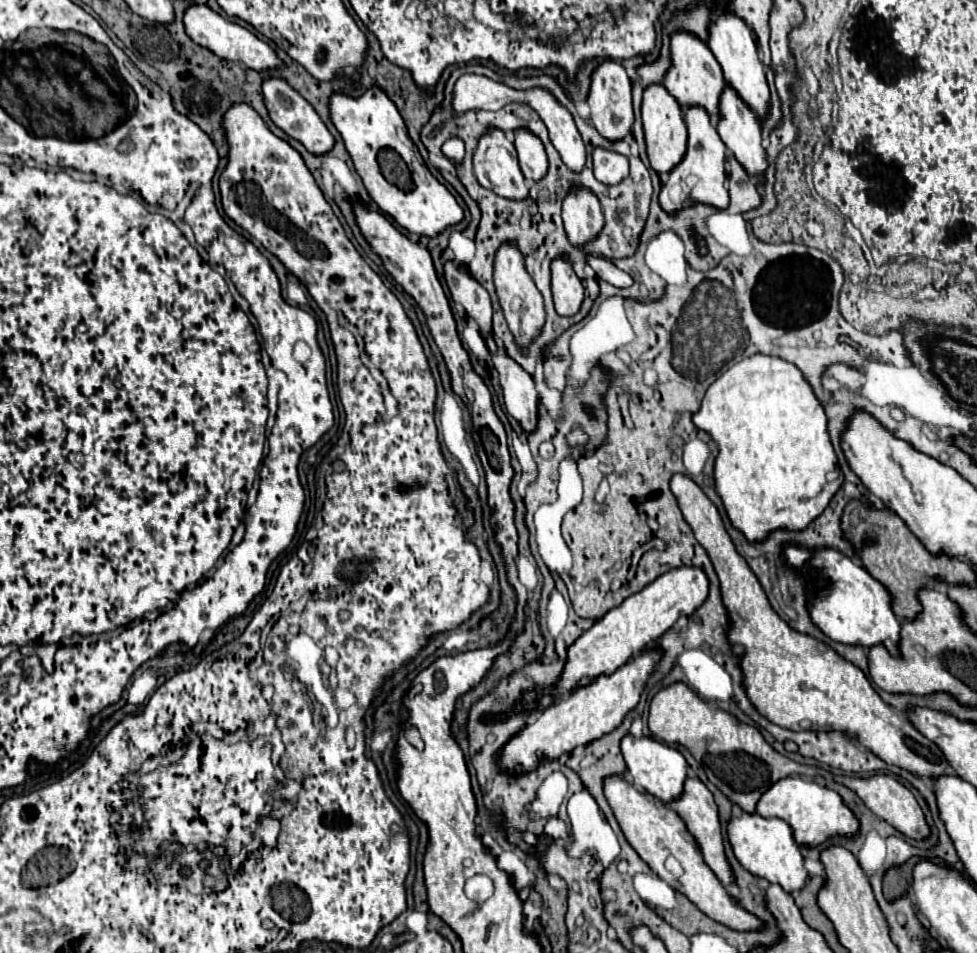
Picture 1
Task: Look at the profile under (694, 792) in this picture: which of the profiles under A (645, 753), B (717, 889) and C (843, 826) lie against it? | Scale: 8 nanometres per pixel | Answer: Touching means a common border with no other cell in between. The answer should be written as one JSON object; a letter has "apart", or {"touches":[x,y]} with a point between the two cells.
{"A":{"touches":[682,793]},"B":{"touches":[699,847]},"C":"apart"}

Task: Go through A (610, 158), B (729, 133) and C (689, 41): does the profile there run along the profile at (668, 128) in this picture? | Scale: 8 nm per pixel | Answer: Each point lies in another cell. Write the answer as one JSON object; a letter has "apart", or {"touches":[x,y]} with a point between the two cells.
{"A":"apart","B":"apart","C":{"touches":[673,97]}}

